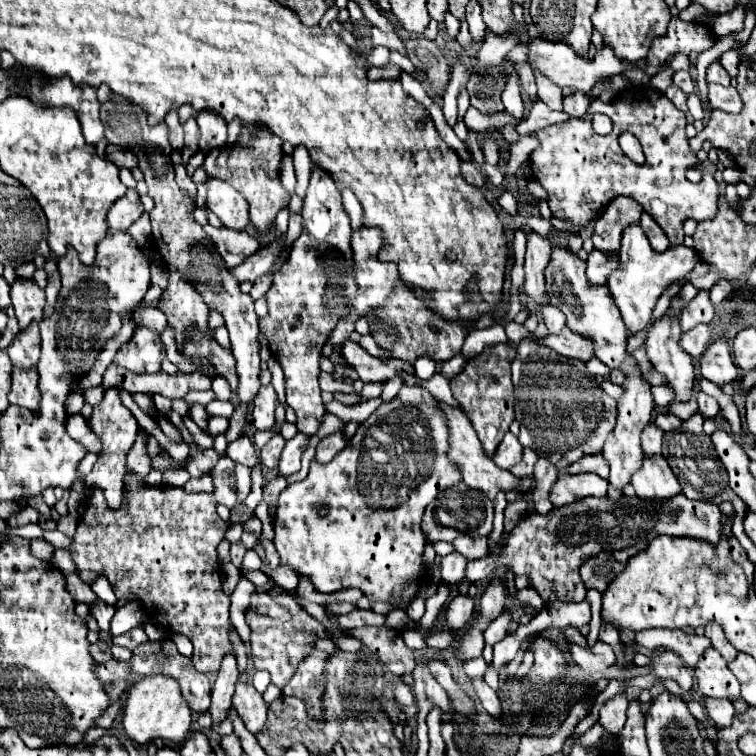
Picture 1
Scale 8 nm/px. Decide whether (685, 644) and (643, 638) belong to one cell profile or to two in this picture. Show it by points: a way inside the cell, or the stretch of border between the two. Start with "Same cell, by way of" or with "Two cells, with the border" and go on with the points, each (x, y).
Same cell, by way of (664, 637)

